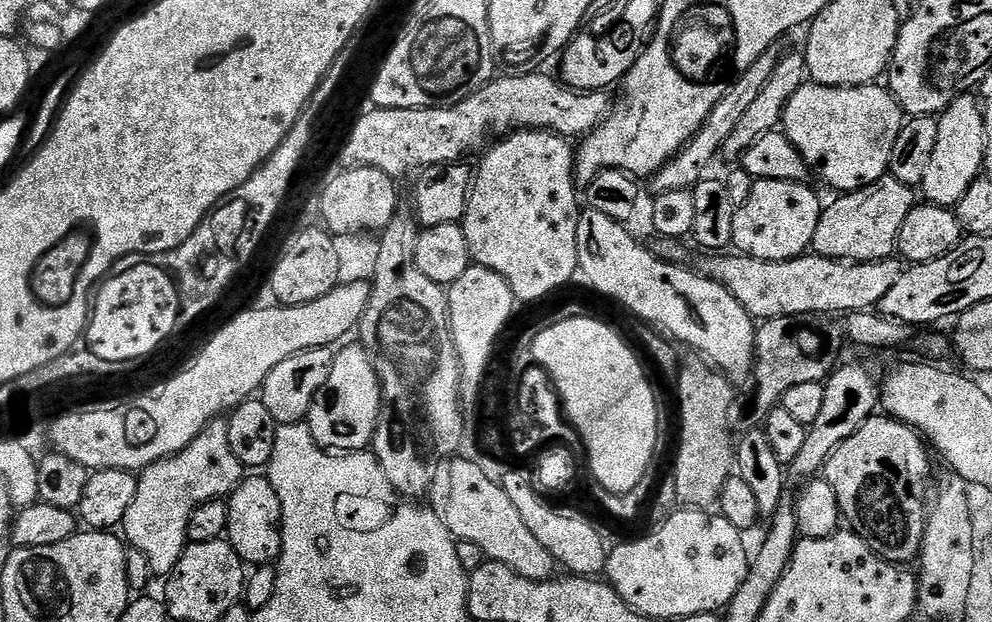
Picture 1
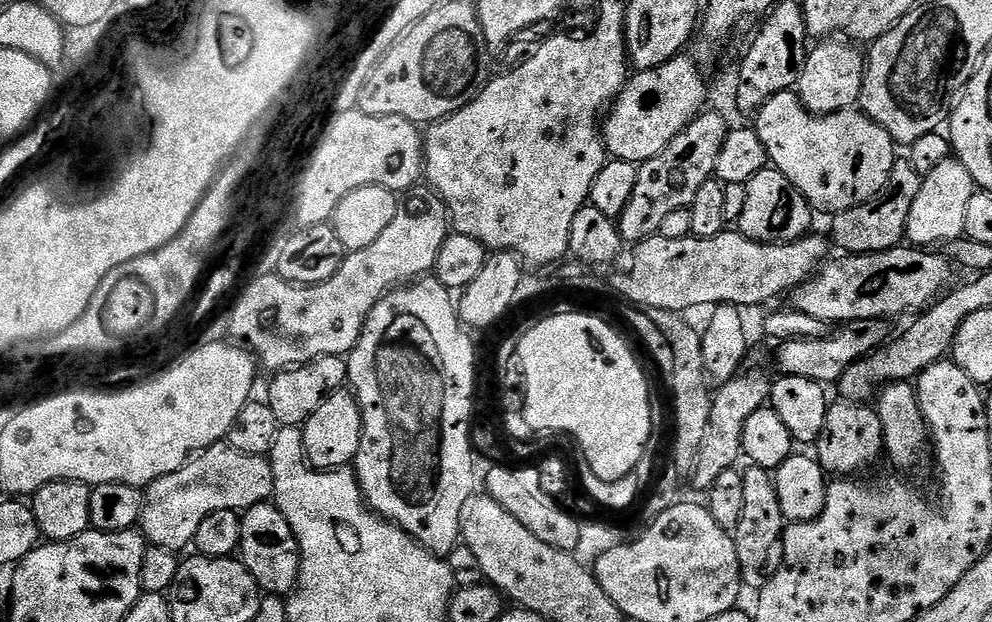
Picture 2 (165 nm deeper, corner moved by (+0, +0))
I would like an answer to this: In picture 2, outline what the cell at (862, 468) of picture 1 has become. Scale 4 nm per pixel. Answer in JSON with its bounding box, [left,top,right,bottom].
[814,402,885,478]

